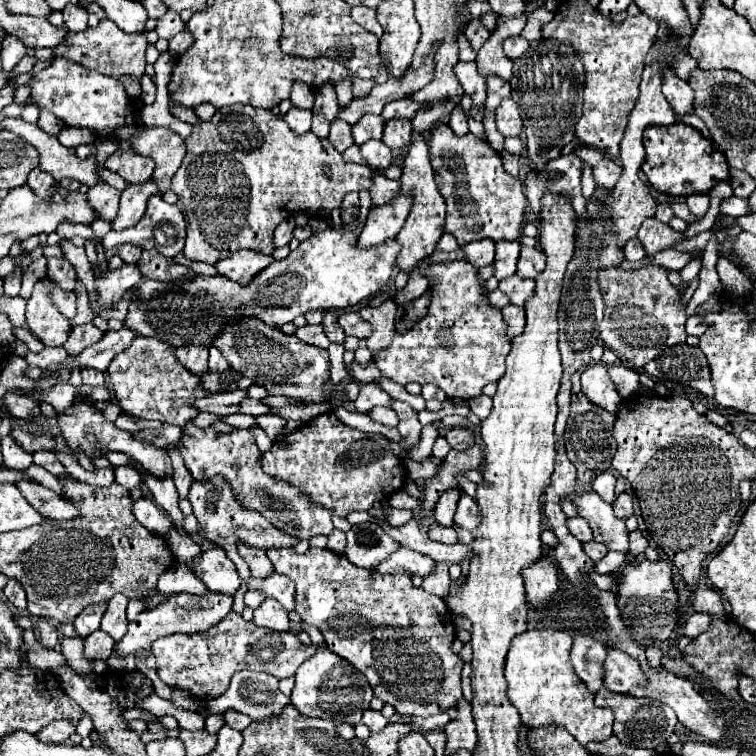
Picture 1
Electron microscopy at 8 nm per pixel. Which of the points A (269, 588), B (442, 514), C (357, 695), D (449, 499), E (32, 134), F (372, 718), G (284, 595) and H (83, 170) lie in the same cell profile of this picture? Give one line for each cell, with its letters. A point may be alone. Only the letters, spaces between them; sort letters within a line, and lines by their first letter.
A G
B D
C
E H
F

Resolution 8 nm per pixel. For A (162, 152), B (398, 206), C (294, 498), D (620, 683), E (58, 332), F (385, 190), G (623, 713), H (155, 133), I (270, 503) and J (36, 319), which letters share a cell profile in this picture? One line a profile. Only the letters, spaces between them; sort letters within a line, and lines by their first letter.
A H
B
C I
D
E J
F
G

